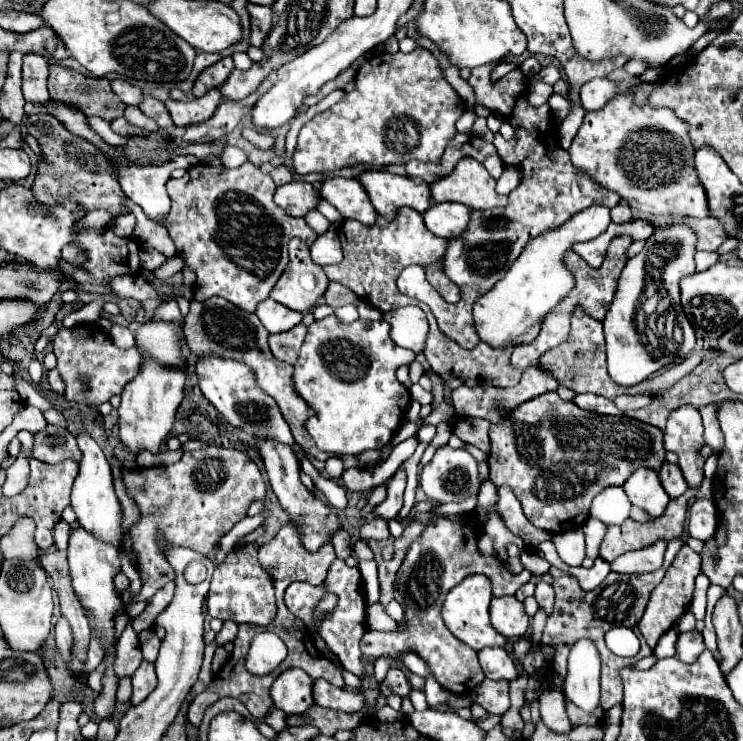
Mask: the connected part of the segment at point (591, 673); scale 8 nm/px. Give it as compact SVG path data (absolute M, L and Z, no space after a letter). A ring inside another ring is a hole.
M579 640L571 646L563 692L585 712L599 706L599 652L591 640Z

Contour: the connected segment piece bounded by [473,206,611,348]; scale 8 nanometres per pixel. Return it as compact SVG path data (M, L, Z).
M589 206L587 210L575 214L565 222L565 226L559 226L557 230L543 234L541 238L533 238L529 246L521 252L517 262L511 266L507 276L499 280L489 294L481 296L475 306L473 306L473 316L475 316L475 328L477 334L483 342L501 348L513 342L517 334L523 334L527 326L533 326L537 318L547 316L547 312L561 302L565 292L573 288L573 274L565 270L565 264L561 262L563 254L571 250L575 242L585 242L591 238L597 238L601 232L607 230L611 224L609 208L605 206Z

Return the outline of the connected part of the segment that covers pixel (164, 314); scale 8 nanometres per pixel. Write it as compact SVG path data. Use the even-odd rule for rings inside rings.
M173 300L161 302L161 306L155 312L157 312L155 318L165 318L165 320L179 320L181 318L181 310L179 310L177 302L173 302Z

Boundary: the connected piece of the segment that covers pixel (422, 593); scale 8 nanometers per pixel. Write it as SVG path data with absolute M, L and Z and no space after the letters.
M477 506L473 510L473 520L469 518L457 518L449 520L445 516L431 516L425 522L423 534L409 546L405 560L401 568L397 570L395 578L395 600L405 610L405 622L407 628L397 628L393 632L375 632L371 638L365 634L361 640L361 652L363 656L393 656L397 658L403 652L417 654L423 662L429 664L433 670L437 682L459 696L469 696L471 690L475 690L483 680L485 674L479 666L477 652L469 650L461 640L457 640L445 626L441 618L441 606L445 602L445 596L451 588L455 588L465 576L469 574L485 574L491 580L493 596L515 596L515 592L531 580L531 572L511 574L503 566L503 562L495 556L485 556L477 548L479 540L479 526L485 526L487 522L487 510Z

